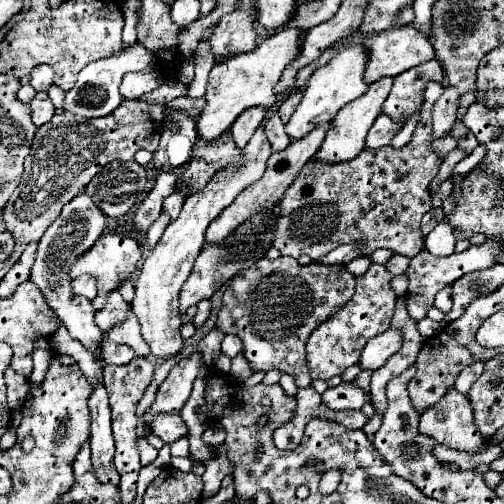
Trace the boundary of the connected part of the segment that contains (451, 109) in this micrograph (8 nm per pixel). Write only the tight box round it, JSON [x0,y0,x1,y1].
[433,86,461,138]

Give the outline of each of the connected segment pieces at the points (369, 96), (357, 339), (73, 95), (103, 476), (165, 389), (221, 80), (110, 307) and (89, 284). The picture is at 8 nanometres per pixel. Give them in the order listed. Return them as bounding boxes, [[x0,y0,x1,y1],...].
[[313,78,393,164],[307,264,395,380],[63,42,153,118],[95,466,119,484],[143,352,203,430],[197,28,301,142],[95,290,131,334],[73,274,97,300]]

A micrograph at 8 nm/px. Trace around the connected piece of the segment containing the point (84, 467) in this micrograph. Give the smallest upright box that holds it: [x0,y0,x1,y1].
[73,438,93,476]

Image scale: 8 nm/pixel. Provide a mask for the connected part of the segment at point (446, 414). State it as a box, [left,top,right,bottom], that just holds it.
[419,388,485,452]

